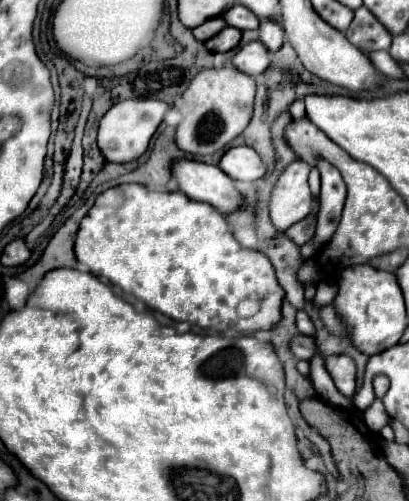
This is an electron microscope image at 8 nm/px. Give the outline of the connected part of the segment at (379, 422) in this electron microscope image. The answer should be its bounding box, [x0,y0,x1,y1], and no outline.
[365,406,389,432]

